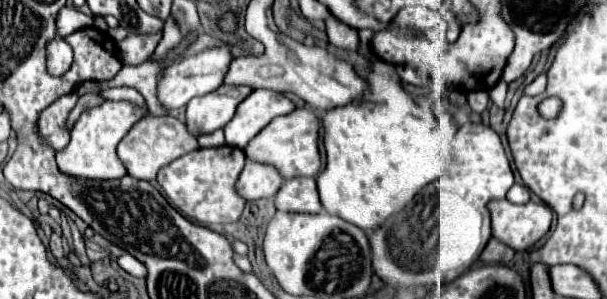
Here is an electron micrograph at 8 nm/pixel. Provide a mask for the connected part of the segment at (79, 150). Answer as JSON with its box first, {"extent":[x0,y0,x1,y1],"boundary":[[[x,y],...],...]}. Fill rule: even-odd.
{"extent":[57,101,147,179],"boundary":[[[105,101],[99,107],[87,109],[71,127],[69,145],[57,153],[57,165],[63,173],[85,179],[121,179],[127,175],[121,159],[117,157],[117,145],[123,135],[145,115],[147,109],[129,101]]]}

